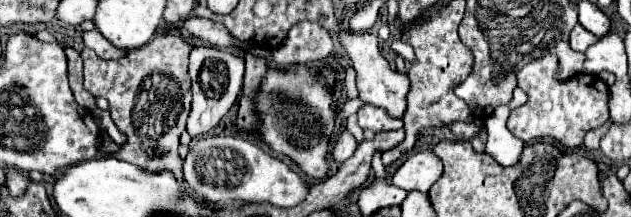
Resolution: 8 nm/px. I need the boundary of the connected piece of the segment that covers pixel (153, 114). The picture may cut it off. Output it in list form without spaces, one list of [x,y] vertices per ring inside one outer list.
[[[163,33],[163,35],[157,35],[153,41],[149,41],[145,47],[127,51],[127,55],[117,61],[99,59],[91,49],[81,51],[81,57],[85,63],[85,89],[95,97],[105,97],[109,101],[109,113],[115,125],[129,137],[129,141],[119,149],[119,153],[115,153],[117,159],[123,159],[127,163],[133,163],[151,171],[169,169],[177,177],[183,175],[181,173],[183,161],[177,155],[177,147],[179,147],[179,135],[185,131],[185,123],[191,107],[191,83],[189,83],[191,49],[193,45],[187,43],[183,37]]]

